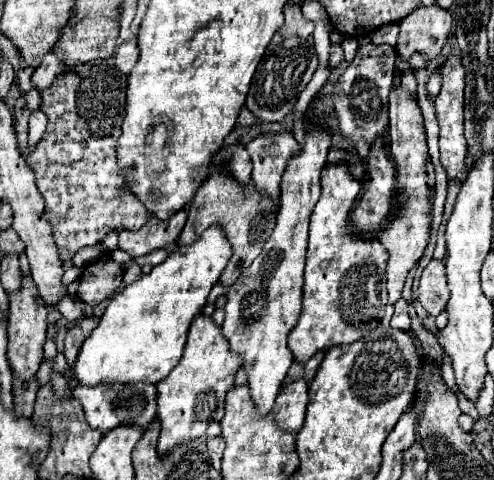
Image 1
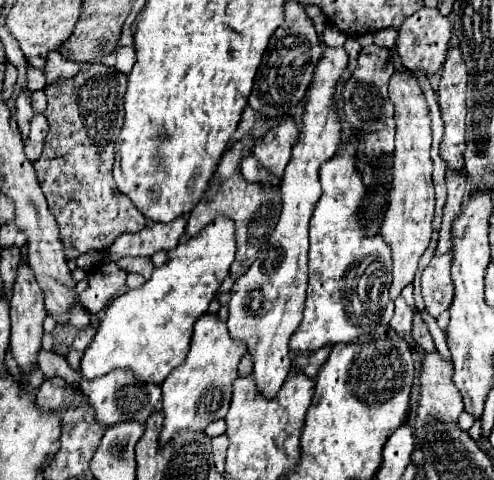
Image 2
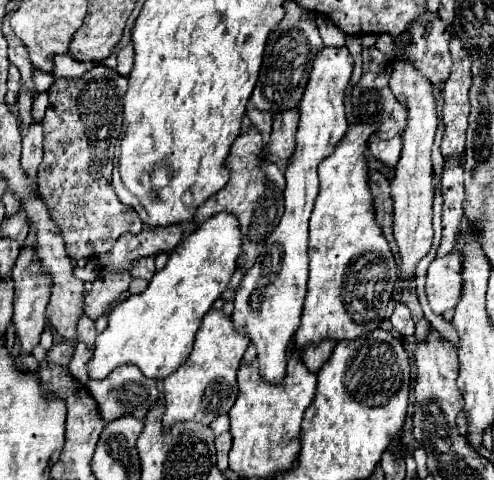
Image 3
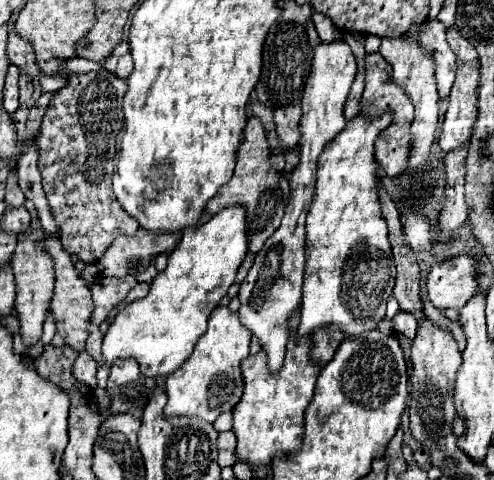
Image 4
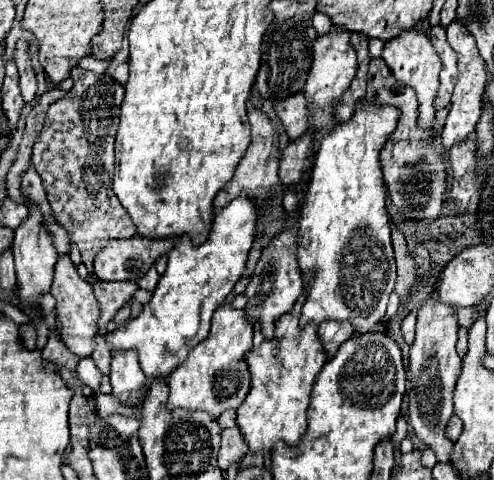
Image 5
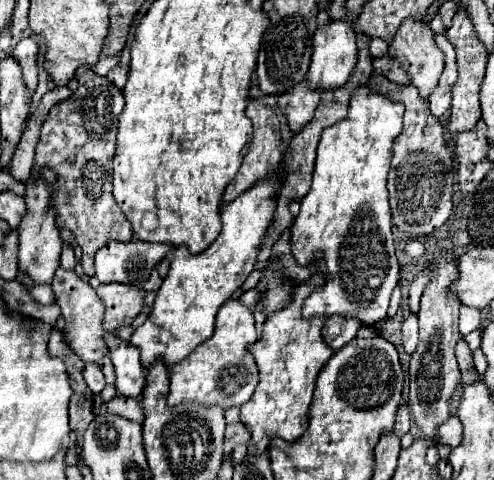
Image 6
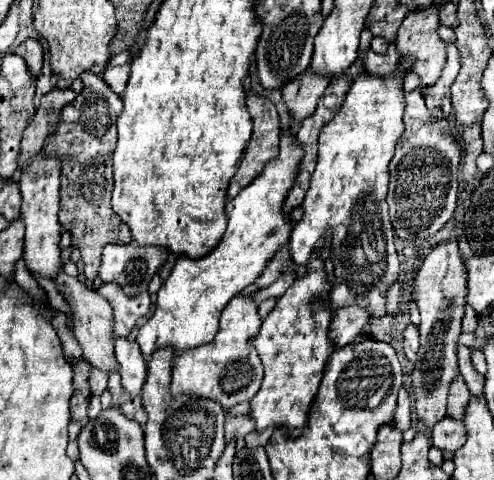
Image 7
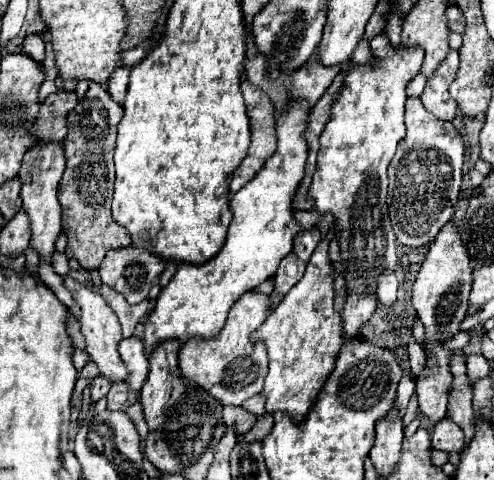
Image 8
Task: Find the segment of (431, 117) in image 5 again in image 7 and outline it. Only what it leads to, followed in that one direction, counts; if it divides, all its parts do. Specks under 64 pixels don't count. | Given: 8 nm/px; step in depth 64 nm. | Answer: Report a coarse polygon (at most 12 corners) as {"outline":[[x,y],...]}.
{"outline":[[438,10],[408,14],[398,28],[400,56],[414,58],[422,92],[440,78],[446,48]]}

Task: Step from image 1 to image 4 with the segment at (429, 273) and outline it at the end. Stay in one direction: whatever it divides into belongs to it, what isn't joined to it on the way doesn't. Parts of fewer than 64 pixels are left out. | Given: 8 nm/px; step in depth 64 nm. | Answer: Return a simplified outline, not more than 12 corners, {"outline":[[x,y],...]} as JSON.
{"outline":[[474,254],[432,266],[428,298],[460,310],[476,292]]}

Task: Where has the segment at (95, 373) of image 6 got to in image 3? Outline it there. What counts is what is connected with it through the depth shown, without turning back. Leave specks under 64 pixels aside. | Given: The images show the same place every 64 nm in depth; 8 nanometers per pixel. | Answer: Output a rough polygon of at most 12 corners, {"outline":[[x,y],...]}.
{"outline":[[76,344],[68,370],[80,382],[88,380],[86,362],[92,350]]}

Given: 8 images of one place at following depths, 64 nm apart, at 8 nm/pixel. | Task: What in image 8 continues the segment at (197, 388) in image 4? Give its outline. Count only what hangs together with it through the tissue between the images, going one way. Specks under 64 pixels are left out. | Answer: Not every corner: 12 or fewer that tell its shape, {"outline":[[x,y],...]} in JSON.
{"outline":[[246,292],[212,340],[180,348],[182,380],[224,406],[262,392],[266,348],[252,342],[270,298]]}

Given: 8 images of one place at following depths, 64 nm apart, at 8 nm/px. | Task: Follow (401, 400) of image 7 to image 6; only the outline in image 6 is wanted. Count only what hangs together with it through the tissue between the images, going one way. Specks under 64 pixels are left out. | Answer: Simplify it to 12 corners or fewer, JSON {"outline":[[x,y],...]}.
{"outline":[[400,406],[394,434],[402,438],[412,426],[410,412]]}

